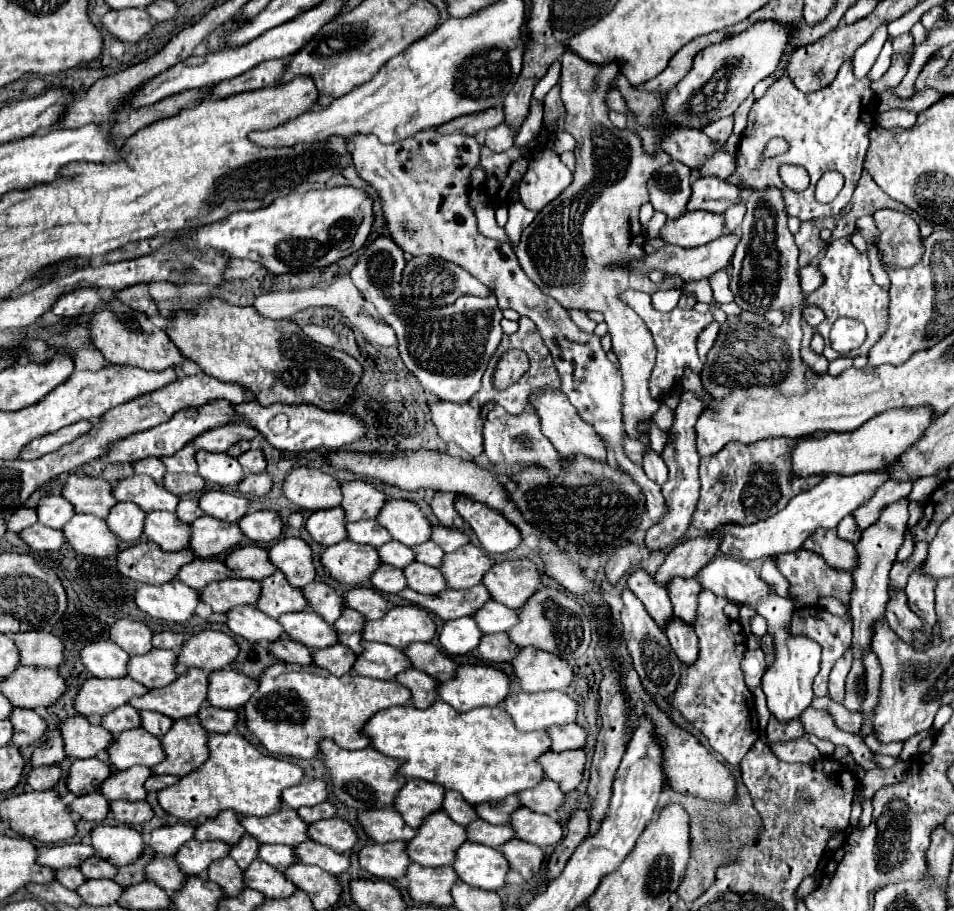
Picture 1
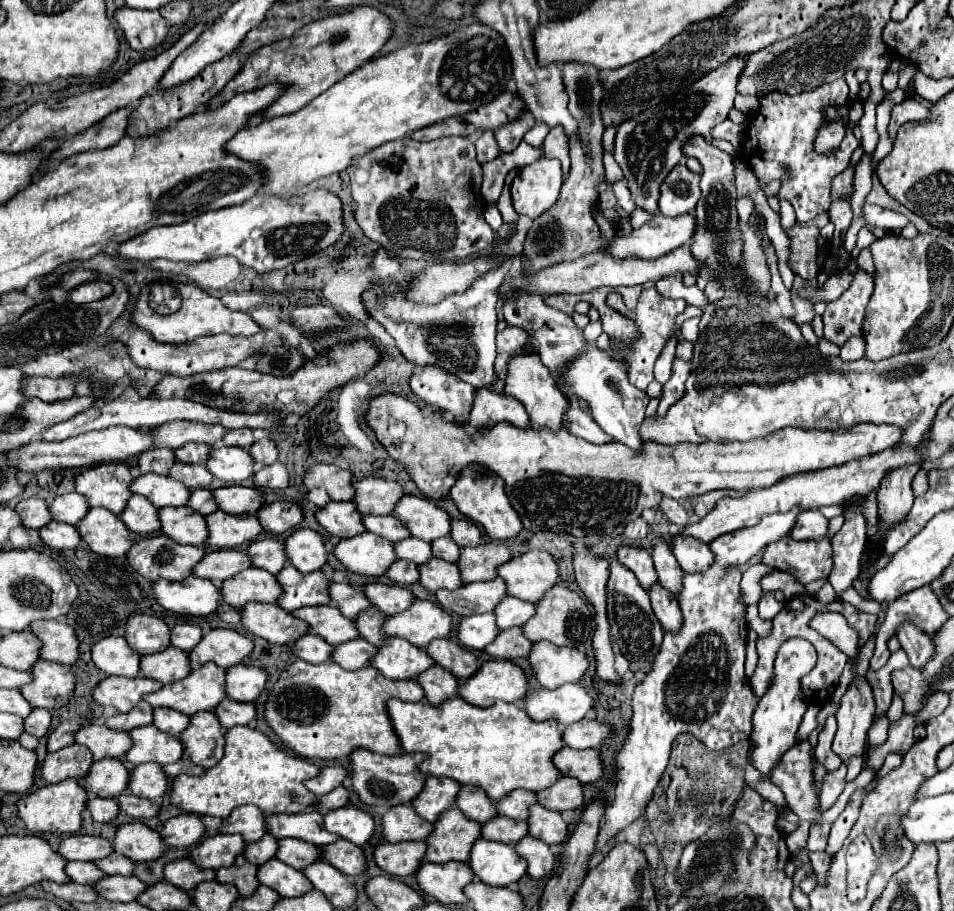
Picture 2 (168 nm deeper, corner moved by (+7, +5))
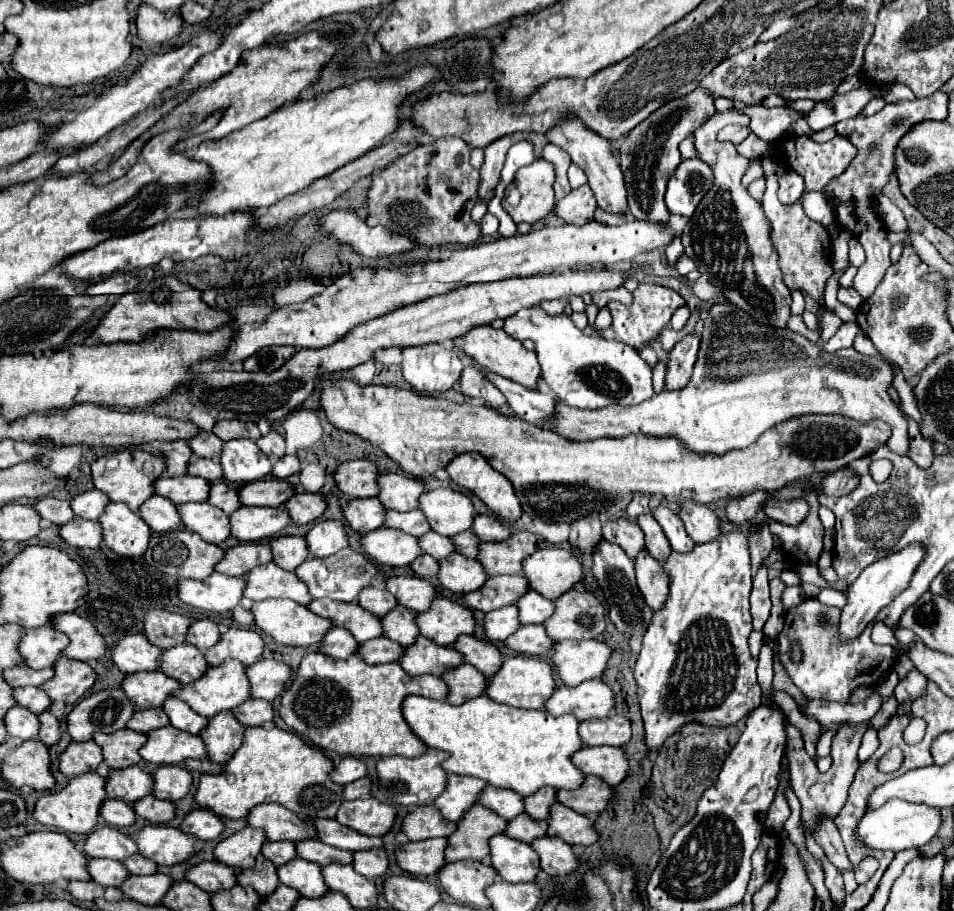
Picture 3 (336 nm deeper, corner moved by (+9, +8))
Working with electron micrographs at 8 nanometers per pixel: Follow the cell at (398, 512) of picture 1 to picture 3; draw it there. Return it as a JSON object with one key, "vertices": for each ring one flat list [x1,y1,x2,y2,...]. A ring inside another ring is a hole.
{"vertices":[[451,487,427,491,419,497,419,507,427,521,431,523,431,531,453,537,461,531,467,531,473,523,475,511,471,501]]}

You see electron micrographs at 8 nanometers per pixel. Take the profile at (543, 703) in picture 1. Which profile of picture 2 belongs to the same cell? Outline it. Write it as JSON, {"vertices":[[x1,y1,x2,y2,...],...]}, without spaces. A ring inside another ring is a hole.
{"vertices":[[565,684,557,690,535,690,523,700,525,712,535,722,553,718,563,724,563,728,583,720,593,710,593,706,593,698,581,684]]}

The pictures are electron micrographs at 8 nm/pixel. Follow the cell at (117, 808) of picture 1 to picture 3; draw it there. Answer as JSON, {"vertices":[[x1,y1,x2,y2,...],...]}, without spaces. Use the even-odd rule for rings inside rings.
{"vertices":[[153,795,139,799,139,803,133,803,133,807,139,817,147,819,153,825,165,825,175,817,175,805,171,801,157,799]]}

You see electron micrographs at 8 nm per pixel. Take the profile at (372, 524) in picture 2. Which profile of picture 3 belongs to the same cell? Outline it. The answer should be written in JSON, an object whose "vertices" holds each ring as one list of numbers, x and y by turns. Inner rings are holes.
{"vertices":[[385,511,385,527,389,529,399,529,407,535,413,537,421,537,423,533,427,533,431,527,425,519,425,515,421,511,407,511,407,513,399,513,399,511]]}

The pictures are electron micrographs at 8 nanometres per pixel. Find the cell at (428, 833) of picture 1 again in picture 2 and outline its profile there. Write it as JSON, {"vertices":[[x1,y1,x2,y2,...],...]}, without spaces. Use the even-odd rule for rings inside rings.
{"vertices":[[449,808,441,822,435,822,437,830,433,830,433,838,427,842,427,862,445,864,451,860,467,862,471,854,473,842,481,836,481,822,469,820,459,808]]}

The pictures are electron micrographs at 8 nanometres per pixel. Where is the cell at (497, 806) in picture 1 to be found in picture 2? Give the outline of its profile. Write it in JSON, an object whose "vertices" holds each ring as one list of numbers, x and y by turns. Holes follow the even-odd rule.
{"vertices":[[515,790,509,794,509,798,499,800,501,802,501,814,517,820,527,820,529,818,529,808,537,804,537,794,531,790]]}

